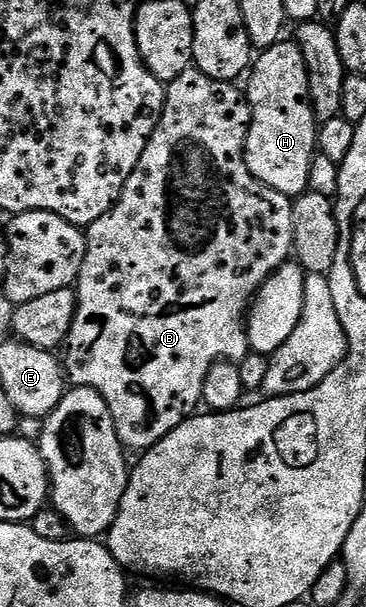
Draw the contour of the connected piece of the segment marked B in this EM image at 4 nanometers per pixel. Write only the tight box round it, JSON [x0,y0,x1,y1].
[65,69,295,453]

